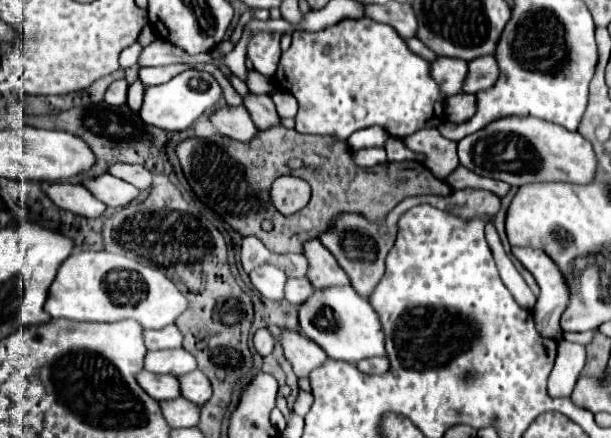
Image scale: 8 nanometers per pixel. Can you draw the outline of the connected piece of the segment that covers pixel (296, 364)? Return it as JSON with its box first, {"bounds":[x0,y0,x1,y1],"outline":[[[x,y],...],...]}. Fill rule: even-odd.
{"bounds":[281,331,329,379],"outline":[[[285,331],[281,343],[283,343],[285,357],[291,361],[297,377],[309,379],[311,371],[321,367],[329,359],[327,353],[317,343],[313,343],[311,339],[303,337],[297,331]]]}

